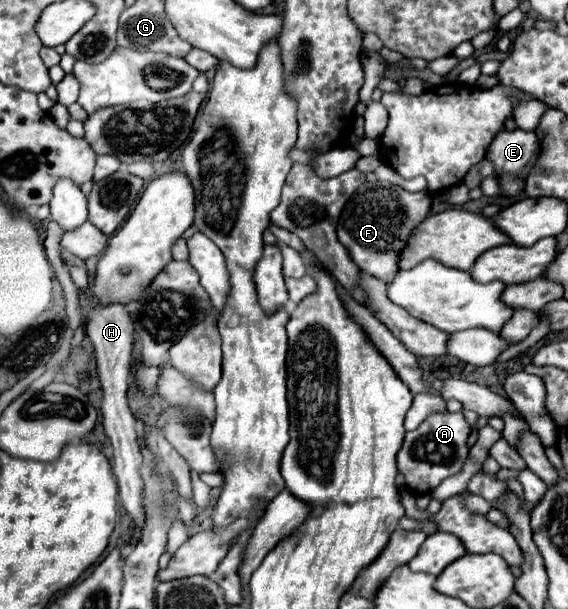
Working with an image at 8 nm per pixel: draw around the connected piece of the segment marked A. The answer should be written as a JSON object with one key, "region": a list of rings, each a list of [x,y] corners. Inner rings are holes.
{"region":[[[435,412],[413,432],[405,434],[405,442],[397,454],[397,468],[405,476],[405,484],[413,494],[431,494],[445,478],[455,476],[463,470],[469,458],[467,438],[471,434],[471,424],[465,420],[463,412]]]}

